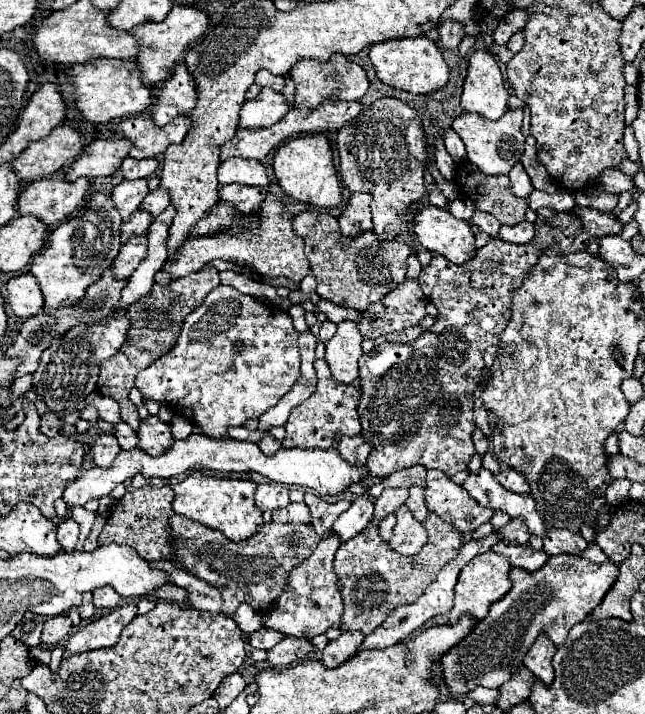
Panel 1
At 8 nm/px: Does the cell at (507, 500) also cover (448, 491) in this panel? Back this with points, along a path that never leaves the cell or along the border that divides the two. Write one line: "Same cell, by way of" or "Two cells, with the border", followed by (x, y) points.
Two cells, with the border (461, 485), (481, 507), (490, 507), (496, 512)

